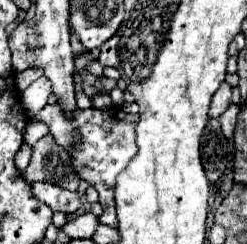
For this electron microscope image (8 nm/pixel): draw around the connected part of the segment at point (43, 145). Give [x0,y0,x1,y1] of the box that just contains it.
[23,135,79,191]

